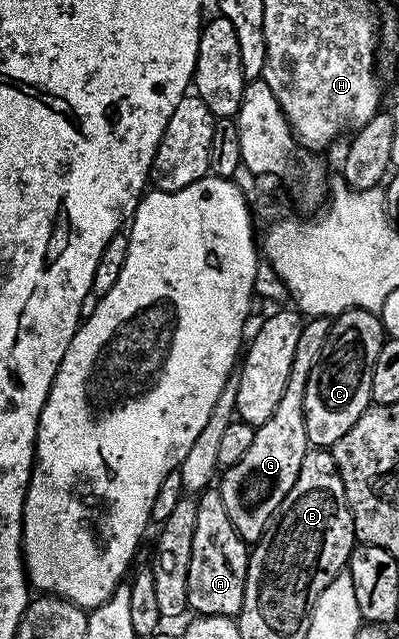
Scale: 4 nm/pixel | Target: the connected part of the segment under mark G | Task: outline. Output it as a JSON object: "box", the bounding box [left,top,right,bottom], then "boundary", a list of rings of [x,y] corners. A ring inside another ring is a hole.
{"box":[219,317,330,544],"boundary":[[[328,317],[309,318],[302,325],[299,344],[295,344],[295,360],[291,360],[291,376],[287,376],[287,388],[283,388],[283,396],[271,420],[256,427],[255,440],[251,440],[251,448],[243,455],[243,460],[228,467],[220,475],[219,489],[223,496],[223,508],[227,508],[227,516],[231,516],[235,532],[239,532],[246,544],[256,544],[265,535],[269,522],[277,517],[279,504],[283,504],[287,492],[295,488],[305,452],[310,449],[305,431],[307,380],[311,376],[311,368],[315,368],[317,359],[321,357],[330,325]]]}

